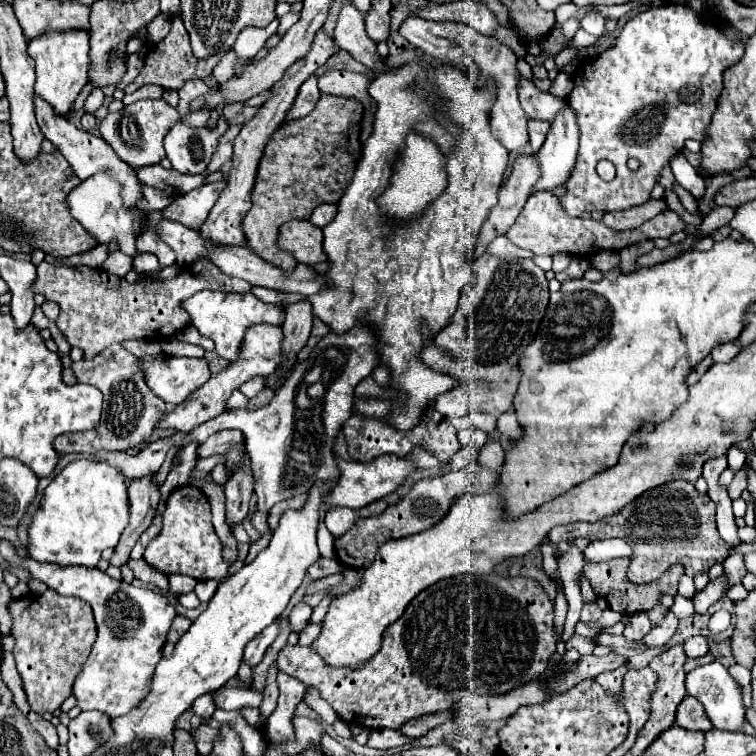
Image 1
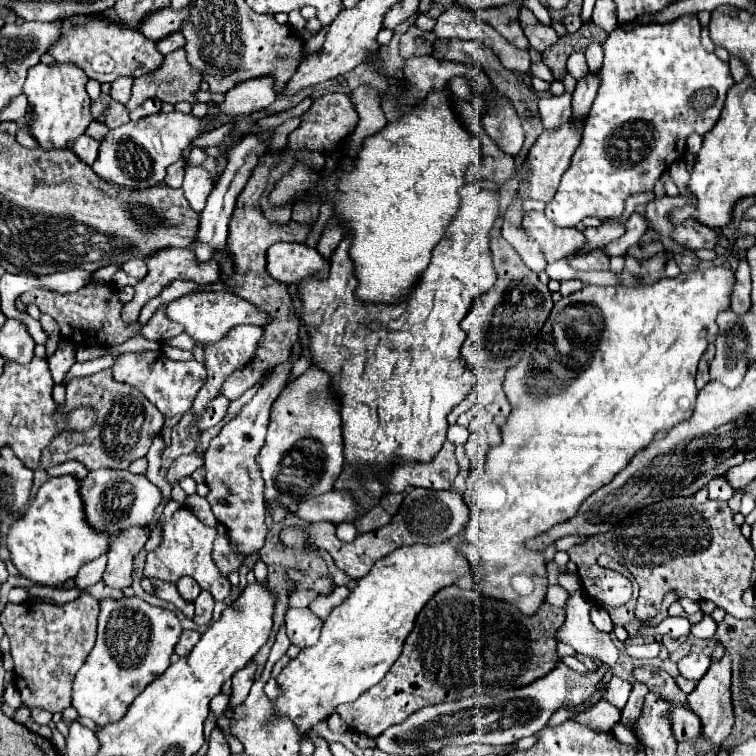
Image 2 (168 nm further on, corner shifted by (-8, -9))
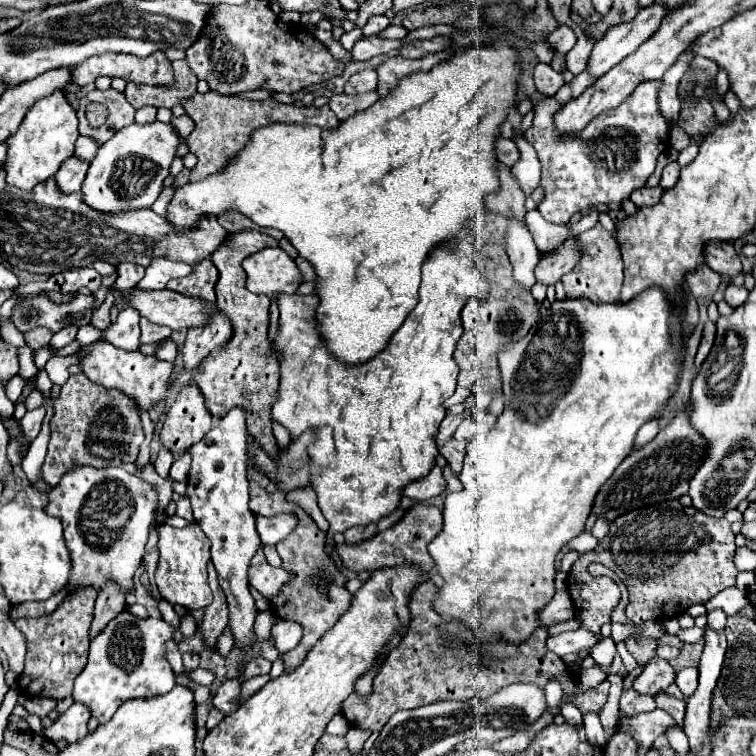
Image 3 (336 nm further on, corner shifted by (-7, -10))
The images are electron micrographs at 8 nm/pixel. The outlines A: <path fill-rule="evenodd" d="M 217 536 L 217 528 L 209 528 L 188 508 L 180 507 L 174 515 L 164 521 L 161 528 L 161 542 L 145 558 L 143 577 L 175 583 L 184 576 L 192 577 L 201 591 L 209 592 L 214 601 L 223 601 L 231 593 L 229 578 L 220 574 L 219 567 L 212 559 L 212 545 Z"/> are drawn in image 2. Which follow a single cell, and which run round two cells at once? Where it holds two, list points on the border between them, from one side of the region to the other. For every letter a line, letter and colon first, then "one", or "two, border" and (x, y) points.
A: one

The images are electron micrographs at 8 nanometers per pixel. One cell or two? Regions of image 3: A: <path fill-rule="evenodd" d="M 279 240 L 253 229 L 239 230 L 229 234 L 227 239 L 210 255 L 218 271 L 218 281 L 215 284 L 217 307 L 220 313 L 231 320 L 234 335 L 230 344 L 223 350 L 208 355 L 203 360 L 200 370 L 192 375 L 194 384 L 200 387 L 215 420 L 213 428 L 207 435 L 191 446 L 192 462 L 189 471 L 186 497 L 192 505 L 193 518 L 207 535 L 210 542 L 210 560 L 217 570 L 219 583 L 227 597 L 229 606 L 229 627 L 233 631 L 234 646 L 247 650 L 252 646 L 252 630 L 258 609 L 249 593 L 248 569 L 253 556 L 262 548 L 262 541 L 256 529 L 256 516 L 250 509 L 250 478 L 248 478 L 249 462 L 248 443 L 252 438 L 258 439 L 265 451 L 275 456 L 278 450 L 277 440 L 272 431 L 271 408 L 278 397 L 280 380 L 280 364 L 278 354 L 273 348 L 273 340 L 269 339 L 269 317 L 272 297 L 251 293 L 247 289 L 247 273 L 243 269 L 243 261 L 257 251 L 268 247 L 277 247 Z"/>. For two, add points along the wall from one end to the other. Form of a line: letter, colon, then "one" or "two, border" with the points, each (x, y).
A: two, border (215, 417), (221, 417), (233, 406), (240, 405), (247, 413), (246, 428), (251, 438)

